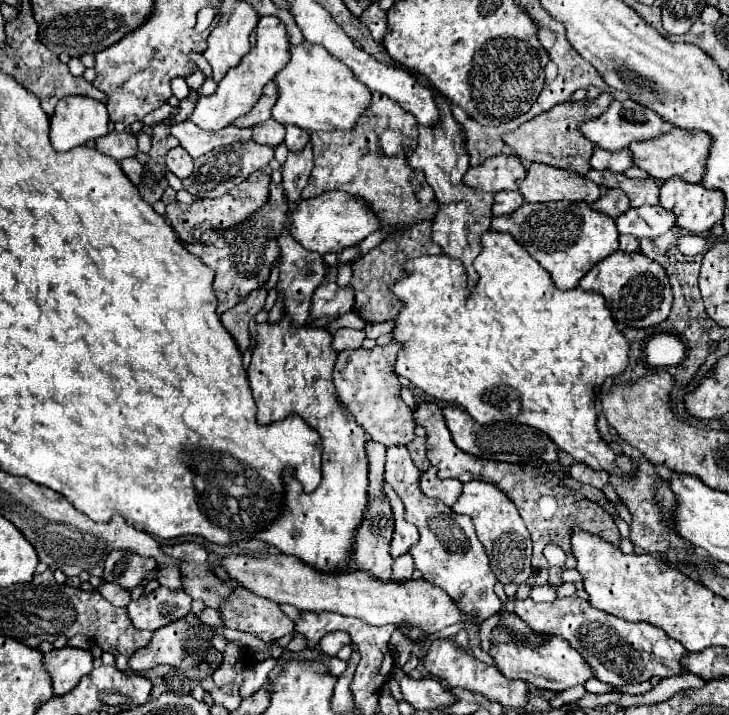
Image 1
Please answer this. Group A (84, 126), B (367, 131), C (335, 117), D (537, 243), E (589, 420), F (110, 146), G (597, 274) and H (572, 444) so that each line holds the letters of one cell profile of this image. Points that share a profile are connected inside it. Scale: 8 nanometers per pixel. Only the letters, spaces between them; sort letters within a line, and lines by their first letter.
A
B
C
D
E H
F
G

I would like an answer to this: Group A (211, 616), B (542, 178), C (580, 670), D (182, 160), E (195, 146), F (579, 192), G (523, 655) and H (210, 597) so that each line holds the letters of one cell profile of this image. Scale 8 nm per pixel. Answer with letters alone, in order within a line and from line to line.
A
B F
C G
D
E
H

